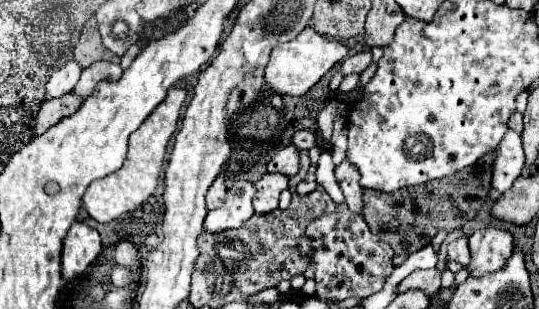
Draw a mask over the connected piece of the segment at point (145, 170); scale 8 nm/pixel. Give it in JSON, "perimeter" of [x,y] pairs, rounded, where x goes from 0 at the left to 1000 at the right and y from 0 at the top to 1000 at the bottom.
{"perimeter":[[[317,282],[310,294],[306,327],[299,327],[299,340],[265,392],[265,405],[243,430],[239,489],[236,489],[236,515],[232,515],[228,540],[206,566],[191,573],[191,579],[173,586],[161,605],[161,618],[154,625],[154,670],[169,709],[176,709],[184,722],[210,715],[221,696],[254,676],[262,657],[269,657],[284,631],[284,618],[291,612],[291,592],[295,592],[295,560],[302,540],[306,482],[310,482],[317,437],[328,417],[332,359],[336,359],[343,314],[347,314],[343,288]]]}

